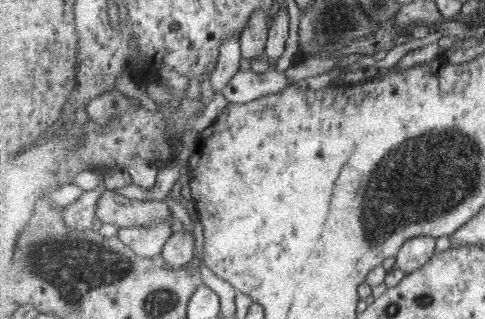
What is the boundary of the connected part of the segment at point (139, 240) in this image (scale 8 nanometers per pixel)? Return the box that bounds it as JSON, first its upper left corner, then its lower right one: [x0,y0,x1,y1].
[117,221,173,260]

